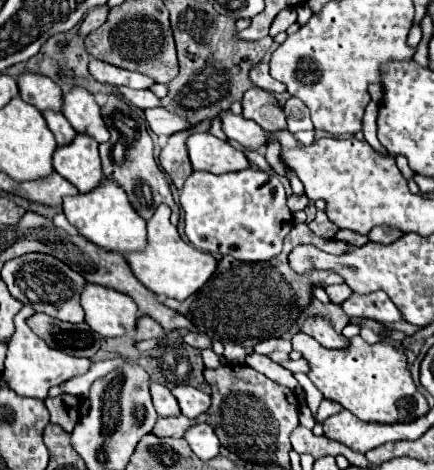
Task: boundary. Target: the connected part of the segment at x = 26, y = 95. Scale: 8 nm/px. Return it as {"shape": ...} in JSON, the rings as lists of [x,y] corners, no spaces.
{"shape":[[[22,72],[16,82],[18,82],[20,98],[24,102],[36,106],[38,110],[56,110],[56,112],[60,112],[62,90],[48,76],[34,74],[34,72]]]}

